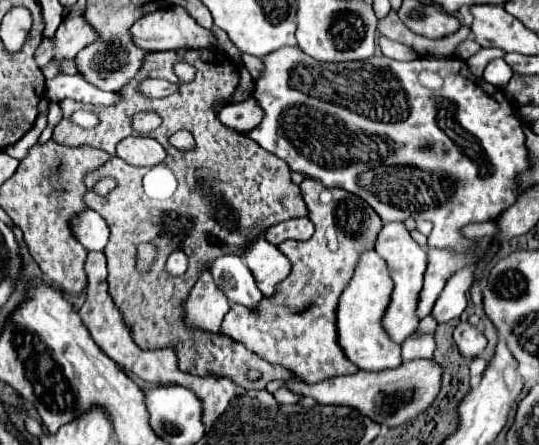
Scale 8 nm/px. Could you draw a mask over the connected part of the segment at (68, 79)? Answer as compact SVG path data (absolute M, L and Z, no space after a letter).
M59 73L55 79L45 83L45 96L52 102L61 99L75 99L81 103L95 103L95 105L114 105L119 102L117 93L107 93L89 85L89 81L81 81L79 75L63 75Z

